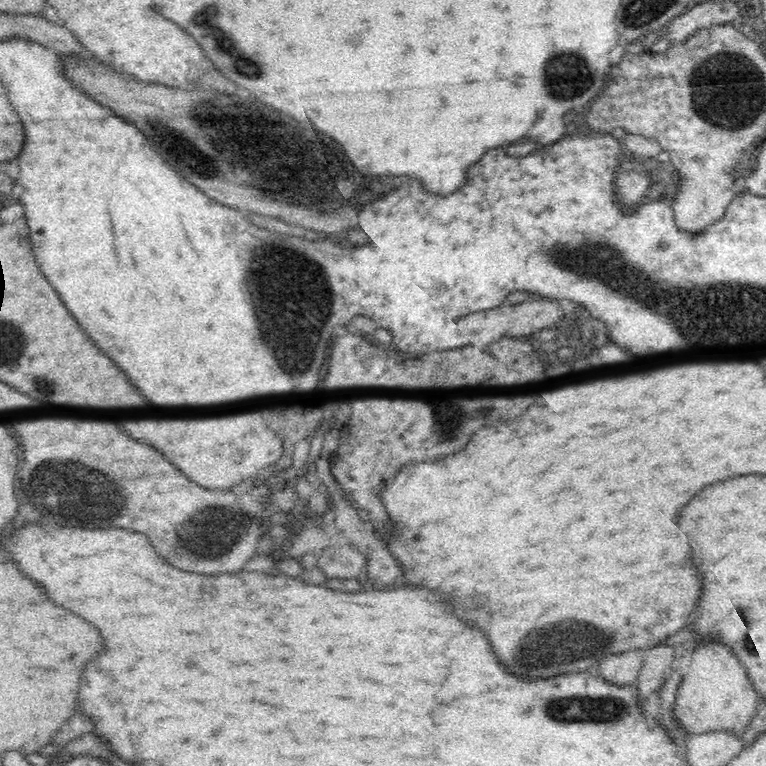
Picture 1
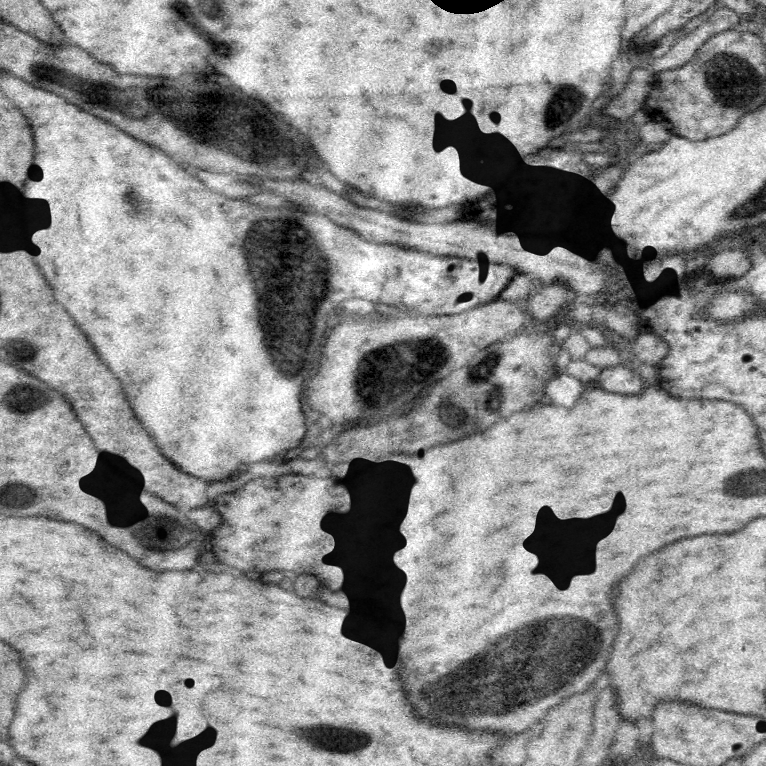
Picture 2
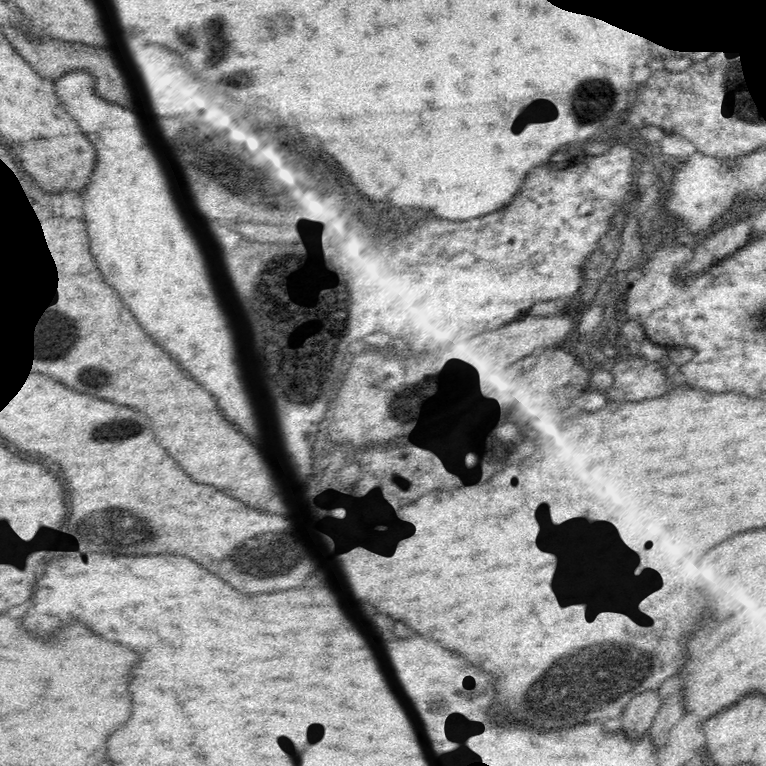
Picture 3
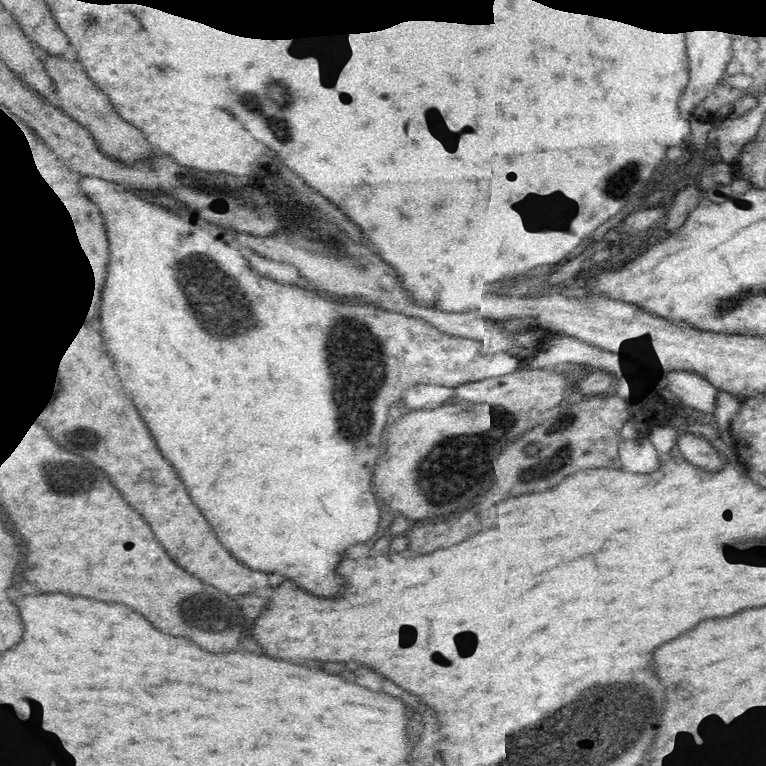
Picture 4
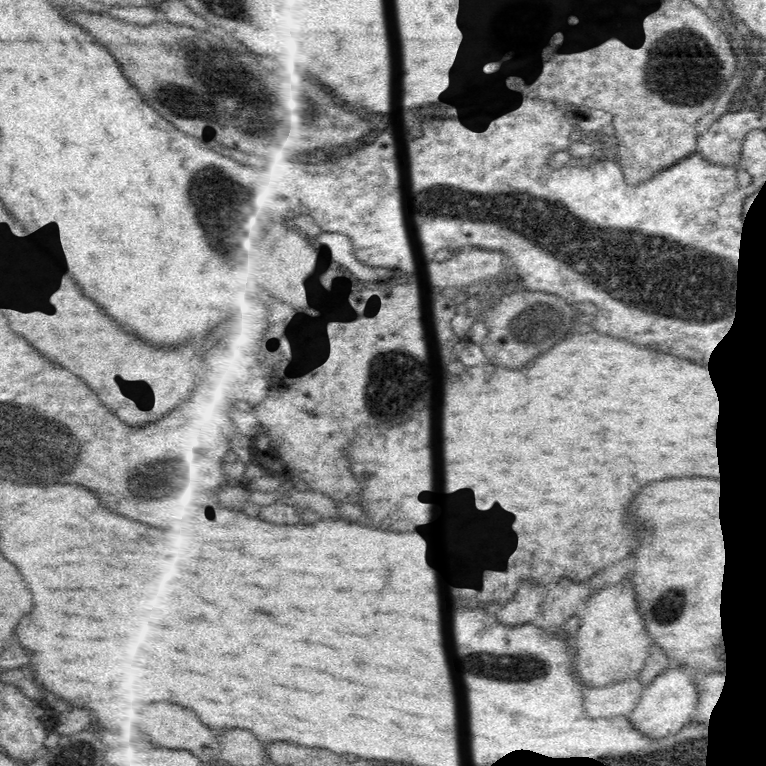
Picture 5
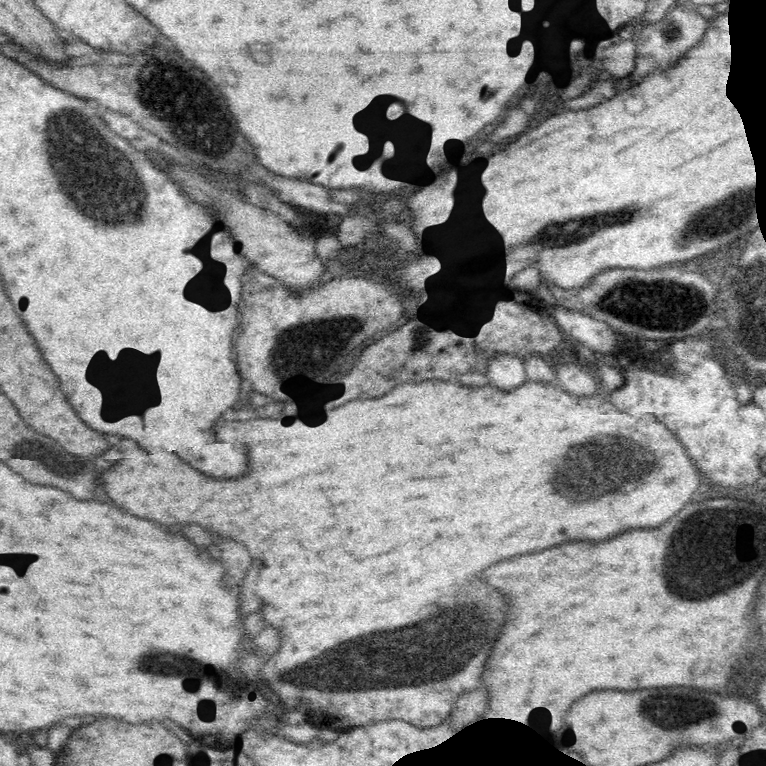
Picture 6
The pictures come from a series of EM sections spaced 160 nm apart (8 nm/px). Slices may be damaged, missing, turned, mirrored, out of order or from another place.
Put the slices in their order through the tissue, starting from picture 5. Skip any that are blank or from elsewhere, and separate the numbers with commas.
5, 1, 3, 2, 4, 6

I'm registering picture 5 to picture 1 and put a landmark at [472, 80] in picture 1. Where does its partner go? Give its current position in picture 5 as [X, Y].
[415, 39]

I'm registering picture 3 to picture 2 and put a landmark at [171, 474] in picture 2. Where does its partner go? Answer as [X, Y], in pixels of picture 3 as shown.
[259, 489]

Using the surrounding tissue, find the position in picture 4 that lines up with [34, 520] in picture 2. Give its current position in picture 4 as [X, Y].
[102, 606]

